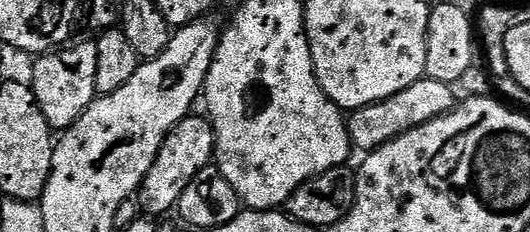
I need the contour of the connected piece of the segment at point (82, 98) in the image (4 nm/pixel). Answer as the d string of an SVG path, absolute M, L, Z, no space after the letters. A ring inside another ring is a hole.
M93 41L67 44L49 54L41 55L34 66L32 89L50 126L65 132L80 120L80 116L99 97L96 88L97 45Z

